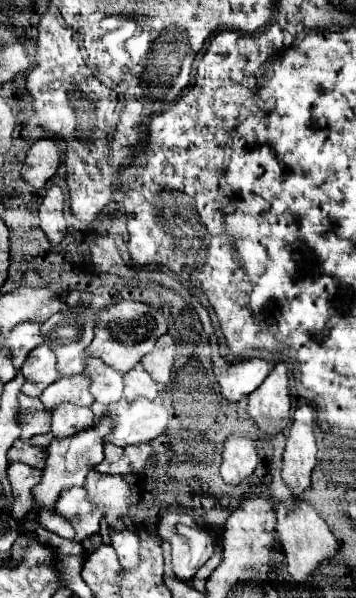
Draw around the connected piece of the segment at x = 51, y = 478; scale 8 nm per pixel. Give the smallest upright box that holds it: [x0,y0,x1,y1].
[28,419,108,519]

